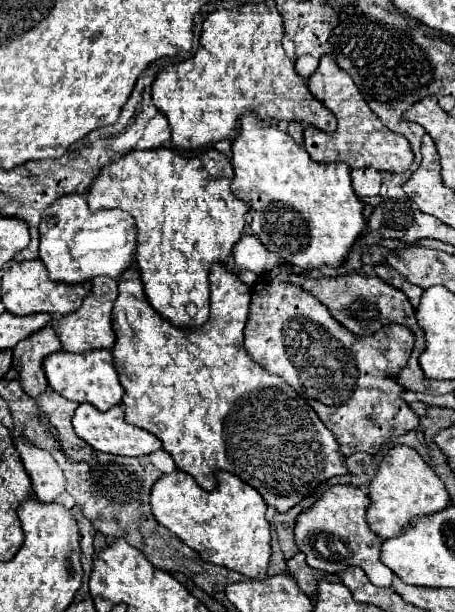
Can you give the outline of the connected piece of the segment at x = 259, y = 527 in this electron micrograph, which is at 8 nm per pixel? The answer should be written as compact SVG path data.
M183 471L163 475L151 489L153 515L187 547L195 549L203 561L237 571L247 579L263 579L271 559L271 529L265 519L267 505L251 485L227 471L217 473L217 481L217 489L205 493Z

